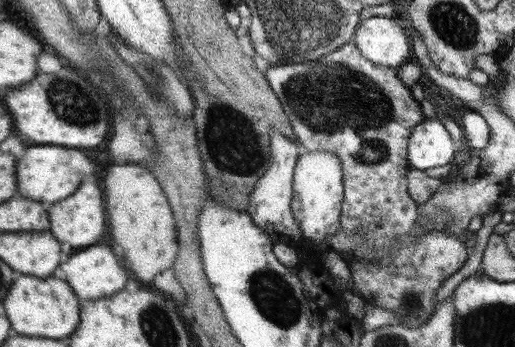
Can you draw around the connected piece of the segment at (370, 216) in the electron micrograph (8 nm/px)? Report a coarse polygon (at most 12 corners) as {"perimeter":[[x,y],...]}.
{"perimeter":[[351,41],[266,67],[307,152],[344,171],[343,225],[369,248],[411,232],[396,69]]}

